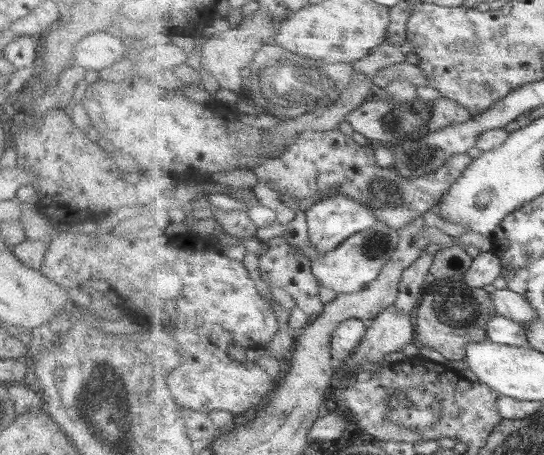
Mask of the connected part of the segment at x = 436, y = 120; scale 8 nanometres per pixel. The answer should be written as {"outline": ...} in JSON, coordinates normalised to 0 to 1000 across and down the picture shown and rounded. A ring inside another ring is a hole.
{"outline":[[[811,213],[798,222],[796,253],[783,286],[814,288],[833,275],[866,266],[871,257],[871,248],[851,229],[829,215]]]}

